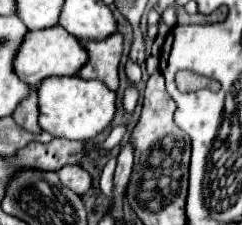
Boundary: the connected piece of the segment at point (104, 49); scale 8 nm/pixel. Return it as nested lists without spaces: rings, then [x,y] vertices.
[[[115,32],[103,42],[87,42],[87,52],[91,58],[87,66],[79,72],[85,80],[101,80],[111,90],[119,88],[119,62],[123,56],[123,34]]]

